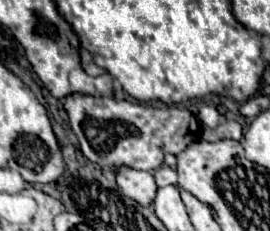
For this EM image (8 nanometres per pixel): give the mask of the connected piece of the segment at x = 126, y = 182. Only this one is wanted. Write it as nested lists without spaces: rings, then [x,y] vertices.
[[[118,166],[118,168],[114,168],[114,176],[116,176],[116,184],[124,196],[136,200],[142,206],[152,204],[158,186],[150,172],[134,170],[128,166]]]

